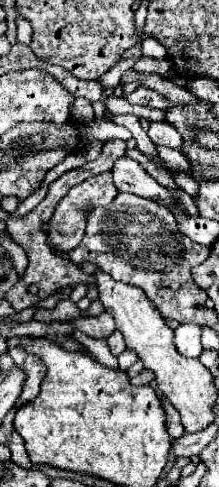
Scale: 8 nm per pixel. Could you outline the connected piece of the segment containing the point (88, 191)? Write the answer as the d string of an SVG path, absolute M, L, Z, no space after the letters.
M103 172L99 176L91 176L87 178L85 182L77 184L75 188L71 188L67 192L67 196L57 204L55 212L53 212L53 218L49 222L49 240L51 244L59 250L59 252L71 252L73 248L77 248L83 240L83 234L85 234L85 208L87 206L107 206L111 200L115 198L115 184L111 180L111 172Z

